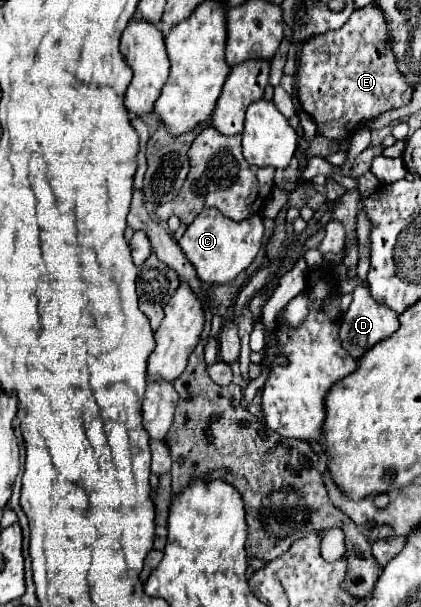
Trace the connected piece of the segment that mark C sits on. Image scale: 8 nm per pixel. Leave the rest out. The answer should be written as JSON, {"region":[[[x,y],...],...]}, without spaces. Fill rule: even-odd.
{"region":[[[205,208],[193,224],[187,226],[183,238],[179,240],[181,250],[185,252],[187,260],[193,264],[197,276],[205,284],[227,284],[233,282],[239,272],[243,272],[257,256],[261,248],[263,236],[263,220],[261,216],[251,216],[249,220],[235,222],[223,216],[217,208]]]}

